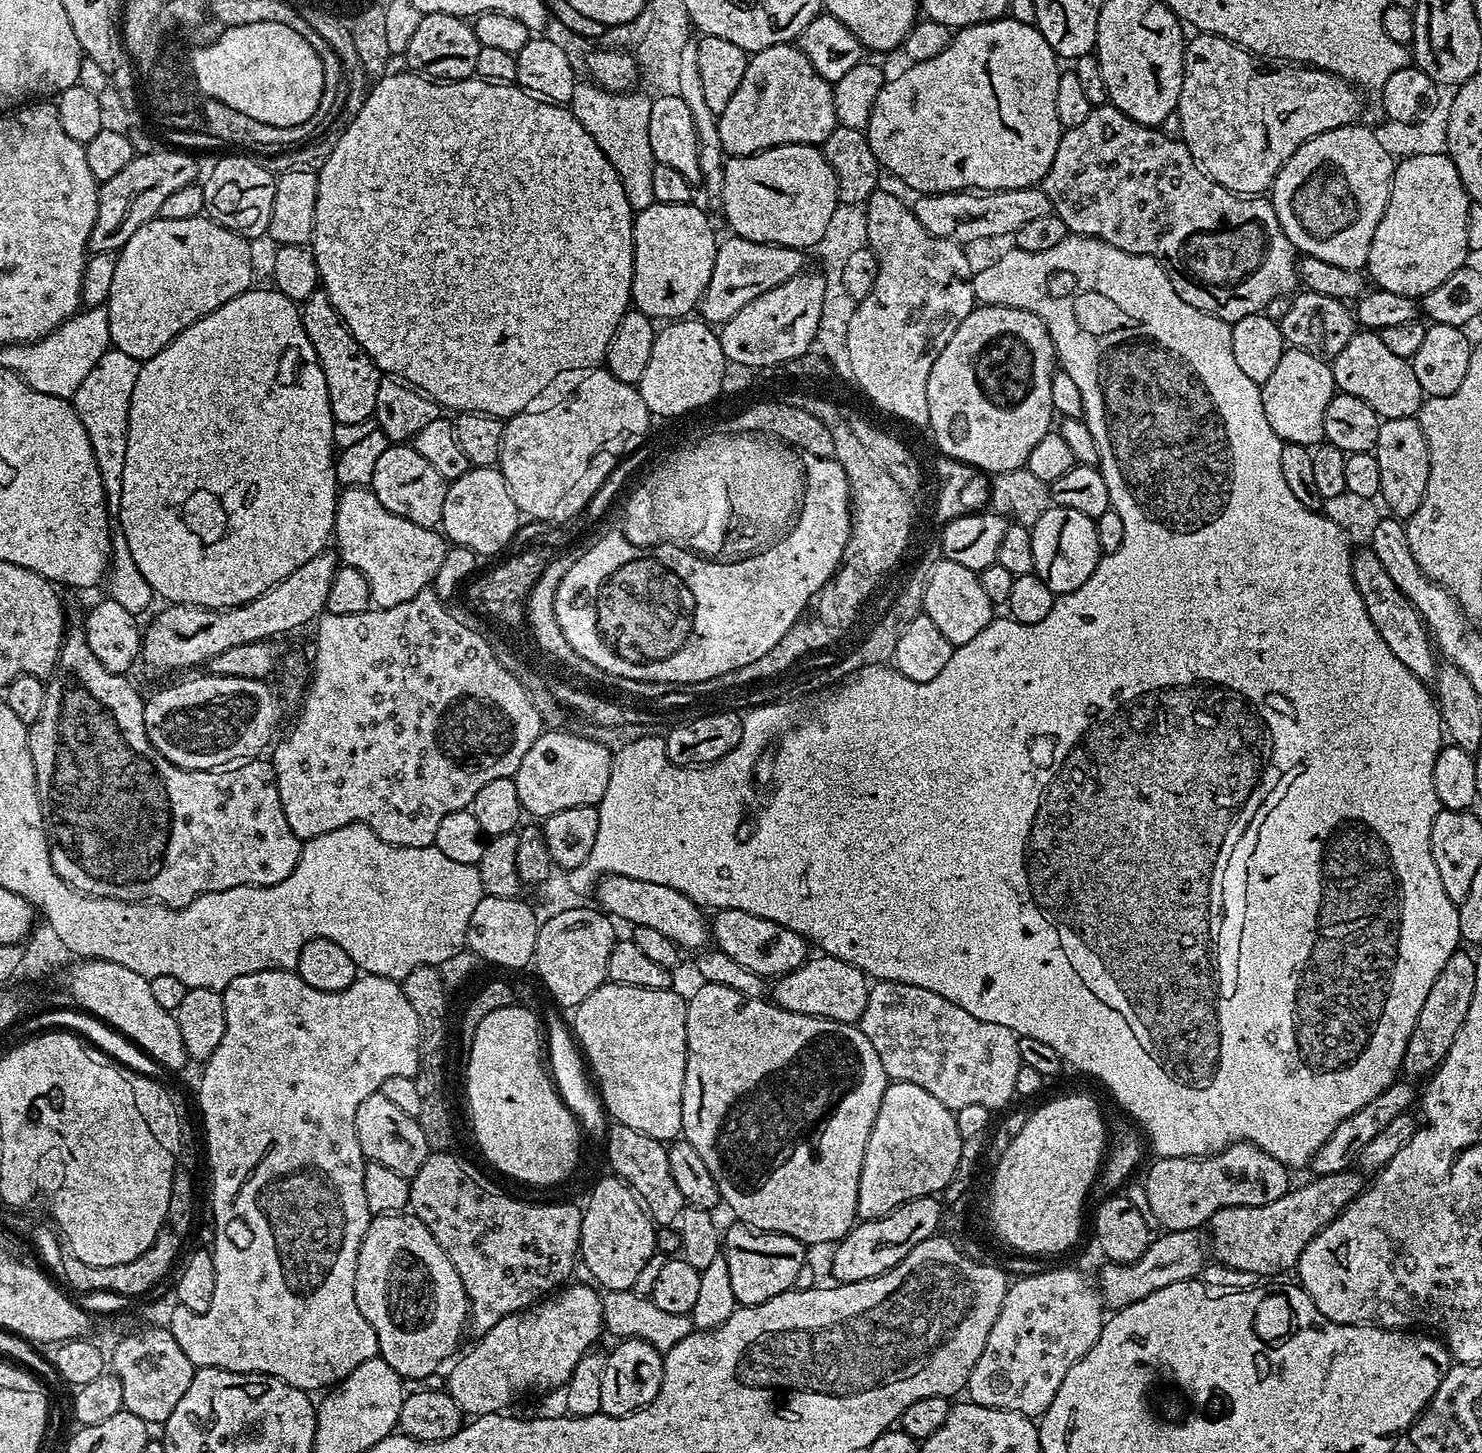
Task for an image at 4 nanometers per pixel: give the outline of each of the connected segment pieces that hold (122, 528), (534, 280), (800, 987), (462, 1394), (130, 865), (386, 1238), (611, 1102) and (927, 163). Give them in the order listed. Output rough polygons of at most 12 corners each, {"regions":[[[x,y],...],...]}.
{"regions":[[[253,286],[141,363],[118,532],[237,608],[334,536],[338,425]],[[381,75],[318,175],[381,373],[604,364],[626,190],[571,107]],[[816,954],[779,977],[781,1008],[856,1024],[870,980]],[[569,1283],[515,1312],[446,1373],[465,1417],[563,1389],[604,1328]],[[65,631],[28,745],[50,862],[185,908],[290,878],[264,758],[176,768]],[[372,1216],[354,1298],[402,1378],[460,1344],[468,1295],[417,1216]],[[605,982],[570,1028],[615,1123],[682,1133],[687,999]],[[1035,24],[961,28],[866,135],[916,194],[1035,188],[1062,71]]]}

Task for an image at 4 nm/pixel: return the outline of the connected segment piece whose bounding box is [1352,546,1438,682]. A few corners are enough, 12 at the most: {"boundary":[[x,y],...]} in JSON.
{"boundary":[[1370,546],[1352,554],[1362,606],[1394,658],[1436,679],[1428,625]]}

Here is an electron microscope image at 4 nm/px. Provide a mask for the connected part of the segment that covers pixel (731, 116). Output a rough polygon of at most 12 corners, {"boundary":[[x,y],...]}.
{"boundary":[[792,42],[749,55],[717,119],[728,156],[823,146],[832,85]]}

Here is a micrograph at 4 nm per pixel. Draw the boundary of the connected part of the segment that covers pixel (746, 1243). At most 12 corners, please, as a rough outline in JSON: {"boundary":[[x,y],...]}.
{"boundary":[[739,1222],[722,1232],[737,1305],[789,1291],[805,1245]]}

